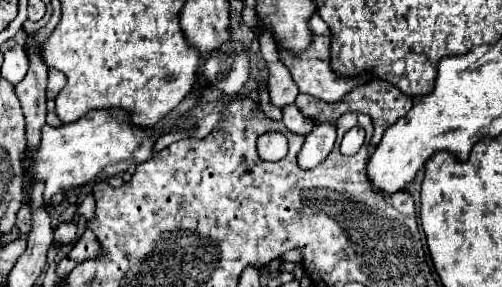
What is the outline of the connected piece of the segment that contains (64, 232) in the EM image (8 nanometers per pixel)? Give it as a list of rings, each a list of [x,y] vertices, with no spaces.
[[[60,222],[58,228],[54,230],[54,242],[64,244],[64,246],[70,244],[74,240],[74,236],[76,236],[76,226],[70,222]]]

